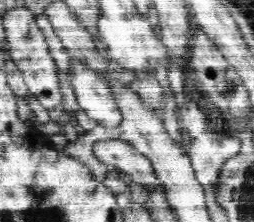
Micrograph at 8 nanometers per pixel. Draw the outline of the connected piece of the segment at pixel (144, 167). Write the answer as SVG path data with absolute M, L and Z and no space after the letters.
M118 137L97 139L93 143L93 149L96 157L109 168L124 169L133 180L151 185L157 190L165 191L166 187L158 178L152 161L130 141Z

